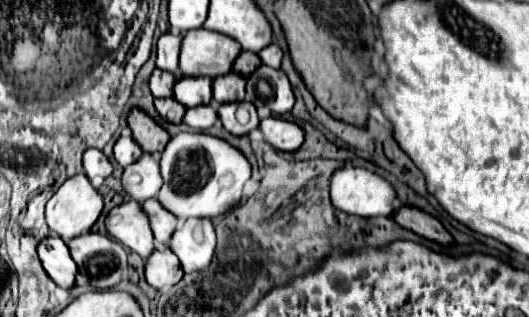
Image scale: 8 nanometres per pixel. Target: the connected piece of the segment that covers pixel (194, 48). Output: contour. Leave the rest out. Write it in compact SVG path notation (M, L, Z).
M204 27L182 33L180 73L190 77L220 77L232 71L234 59L240 55L234 39L208 31Z

